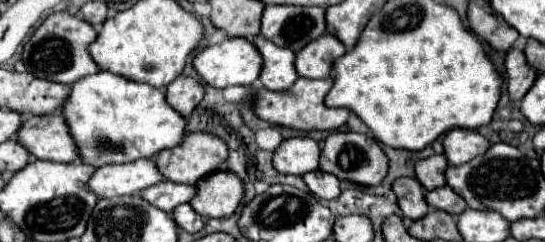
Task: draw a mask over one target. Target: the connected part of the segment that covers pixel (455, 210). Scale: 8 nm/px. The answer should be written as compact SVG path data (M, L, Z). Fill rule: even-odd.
M448 186L426 192L426 202L428 202L428 206L432 206L436 210L444 210L452 216L458 216L466 210L466 202L454 190L450 190Z

